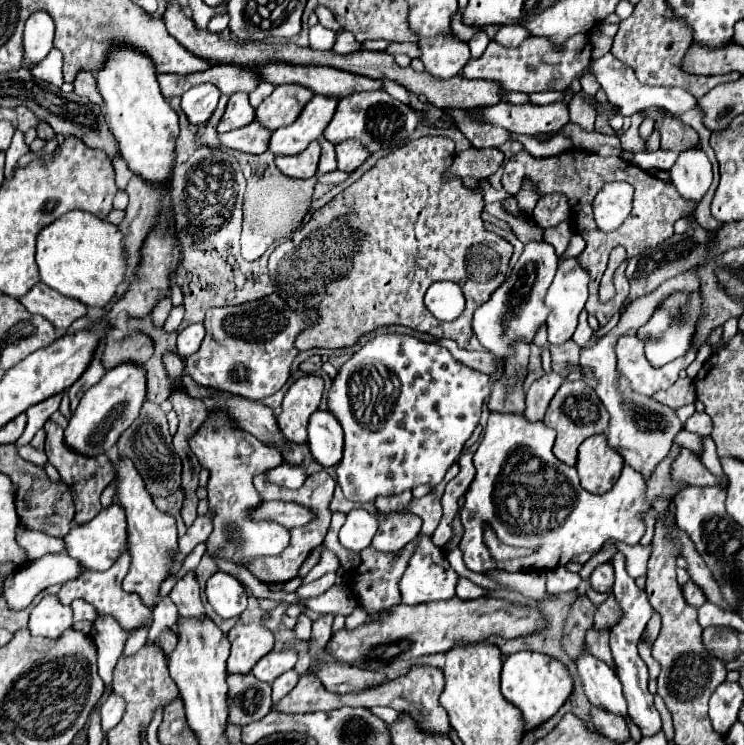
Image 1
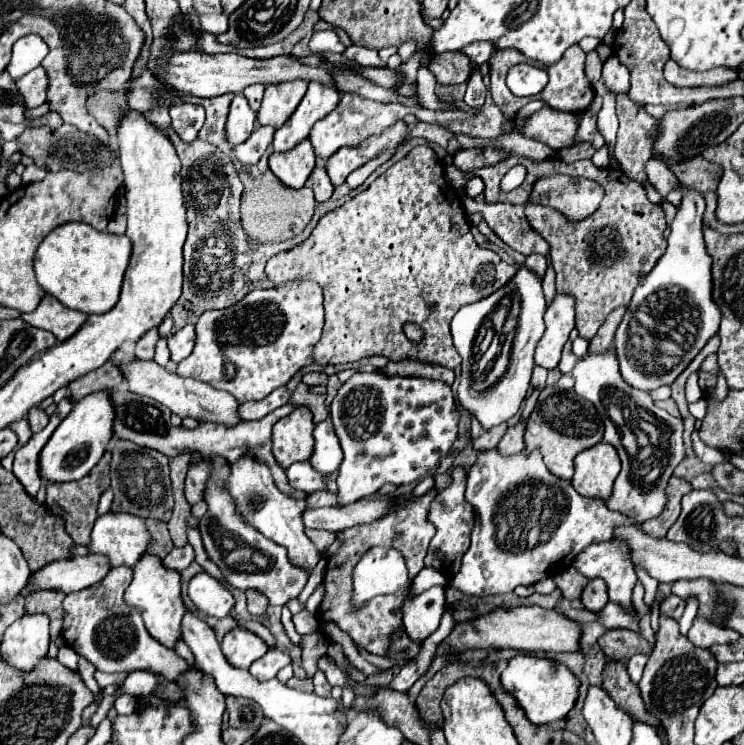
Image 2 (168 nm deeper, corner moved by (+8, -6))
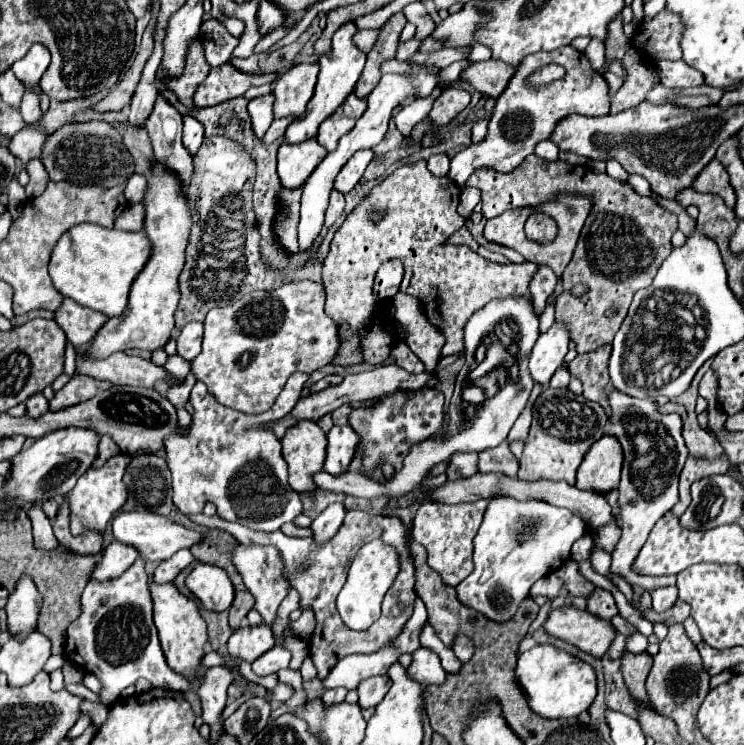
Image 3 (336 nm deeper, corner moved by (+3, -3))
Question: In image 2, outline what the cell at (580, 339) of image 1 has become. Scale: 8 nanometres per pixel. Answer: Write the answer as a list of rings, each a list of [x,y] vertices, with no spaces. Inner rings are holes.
[[[568,341],[568,343],[566,343],[566,347],[564,347],[564,351],[562,351],[562,359],[560,359],[560,365],[558,365],[558,369],[560,369],[560,373],[562,373],[562,375],[568,375],[568,373],[574,369],[576,361],[578,361],[578,357],[574,357],[574,355],[572,355],[570,347],[572,347],[572,343]]]

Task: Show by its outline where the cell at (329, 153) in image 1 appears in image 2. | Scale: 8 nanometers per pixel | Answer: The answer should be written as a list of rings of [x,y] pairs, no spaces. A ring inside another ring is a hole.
[[[316,167],[310,175],[310,185],[314,189],[314,197],[318,203],[324,203],[332,197],[332,191],[334,191],[334,185],[330,183],[330,177],[326,173],[324,167]]]

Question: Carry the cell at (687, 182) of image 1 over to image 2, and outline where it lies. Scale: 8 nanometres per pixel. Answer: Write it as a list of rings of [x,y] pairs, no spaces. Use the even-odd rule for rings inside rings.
[[[688,187],[670,225],[672,233],[666,253],[636,287],[614,335],[614,353],[620,363],[622,379],[644,393],[662,385],[672,385],[720,329],[722,311],[712,299],[712,257],[702,237],[704,207],[704,197]]]

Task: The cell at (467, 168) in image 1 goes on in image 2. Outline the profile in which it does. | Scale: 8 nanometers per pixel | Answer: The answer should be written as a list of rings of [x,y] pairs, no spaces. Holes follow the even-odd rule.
[[[470,179],[470,181],[466,183],[464,197],[470,197],[470,199],[474,199],[474,197],[478,197],[482,191],[484,191],[484,183],[482,183],[480,179]]]

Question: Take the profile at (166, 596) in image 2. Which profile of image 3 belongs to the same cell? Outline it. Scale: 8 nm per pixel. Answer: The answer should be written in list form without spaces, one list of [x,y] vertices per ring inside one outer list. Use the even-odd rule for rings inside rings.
[[[151,580],[149,592],[151,592],[151,600],[153,600],[153,620],[155,620],[155,626],[159,632],[159,640],[161,640],[161,648],[165,652],[167,664],[175,672],[191,676],[195,672],[195,668],[201,664],[203,648],[207,642],[207,626],[205,626],[203,618],[199,616],[199,608],[197,608],[195,600],[183,596],[175,584],[155,584]]]

